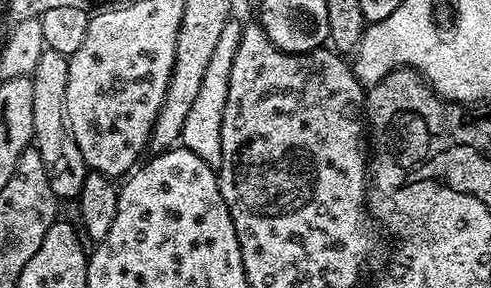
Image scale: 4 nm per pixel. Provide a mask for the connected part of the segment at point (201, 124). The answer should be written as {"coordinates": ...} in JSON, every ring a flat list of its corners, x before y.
{"coordinates":[[229,21,218,37,217,48,214,49,210,64,206,68,205,80,202,81,197,99,193,102,193,108,190,109,180,134,181,144,214,169,218,169,221,165,222,113,225,112,226,94,229,93,230,68,234,63,234,54,237,52,243,31,243,24,236,22]]}

